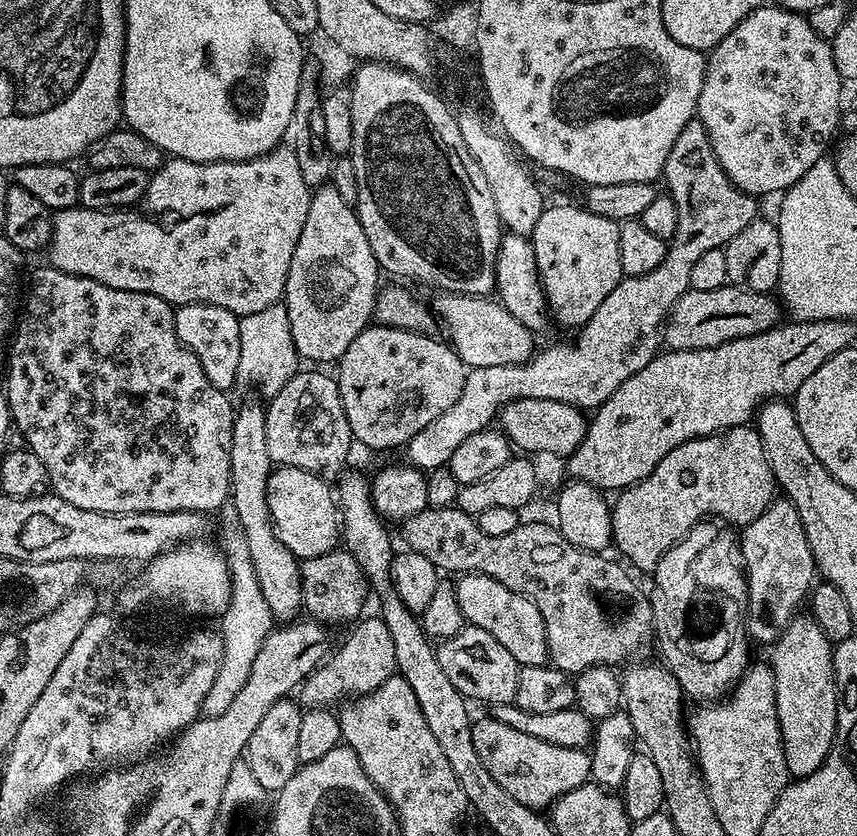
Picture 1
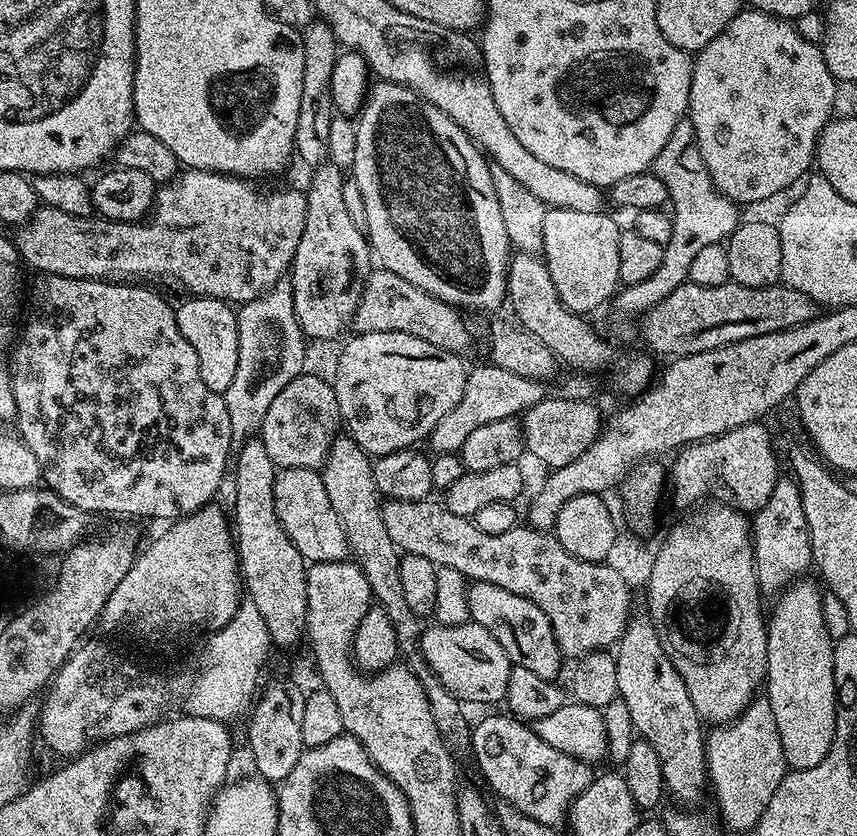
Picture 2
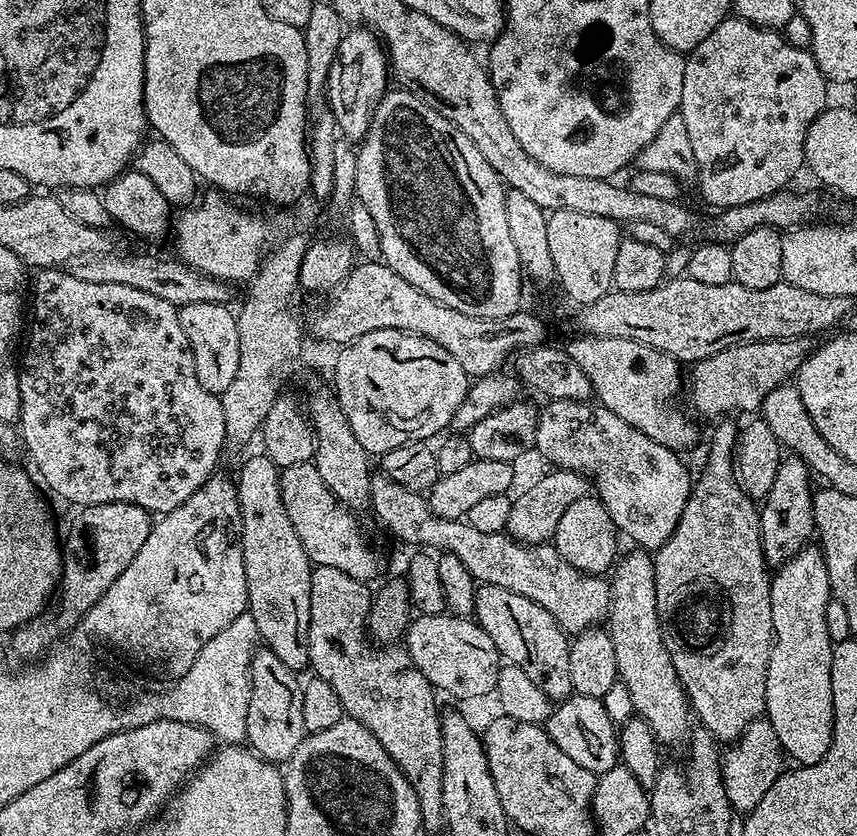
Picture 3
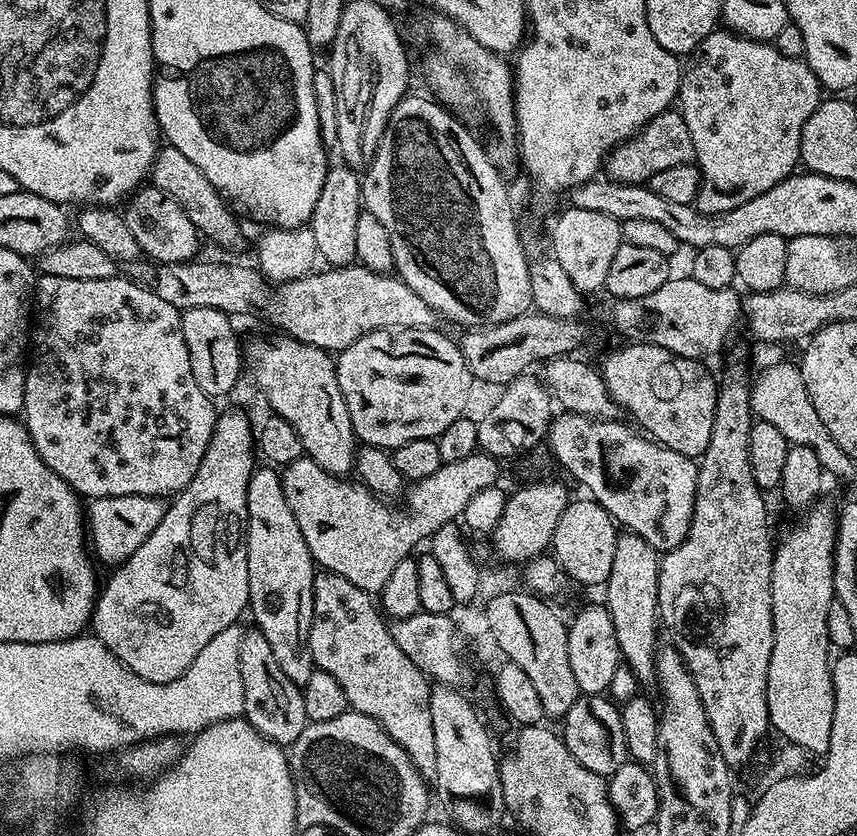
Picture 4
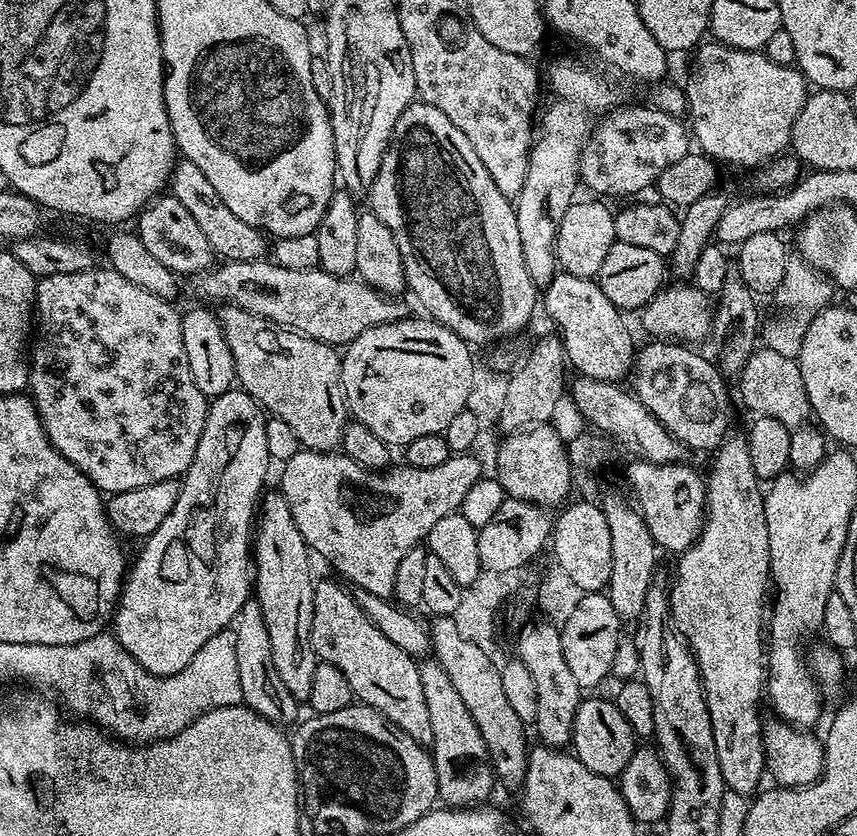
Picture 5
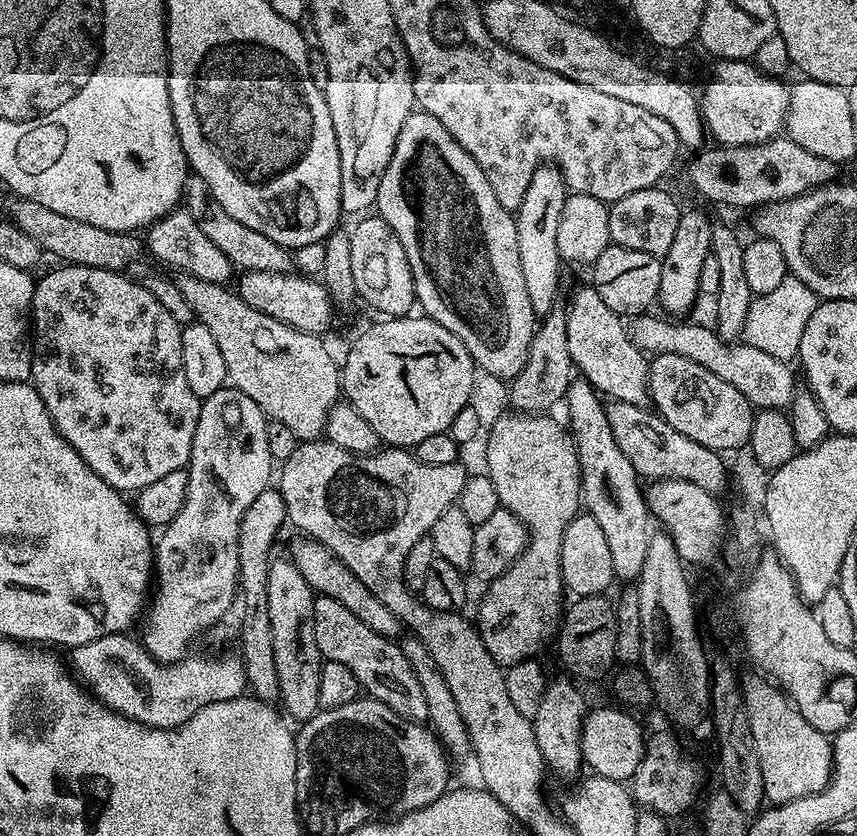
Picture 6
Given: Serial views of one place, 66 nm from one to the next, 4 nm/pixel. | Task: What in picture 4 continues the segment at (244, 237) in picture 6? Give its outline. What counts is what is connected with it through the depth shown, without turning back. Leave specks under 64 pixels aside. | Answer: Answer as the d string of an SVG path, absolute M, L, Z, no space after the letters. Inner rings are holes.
M165 143L156 153L150 180L155 188L170 194L170 198L174 198L174 202L178 202L182 210L186 210L190 222L194 222L201 237L208 239L209 236L214 243L221 244L224 248L232 248L239 242L240 224L236 221L237 213L229 207L220 191L210 182L210 178L206 178L206 174L202 174L202 170L198 170L198 166L194 166L194 162L190 162L190 158L182 154L182 150Z

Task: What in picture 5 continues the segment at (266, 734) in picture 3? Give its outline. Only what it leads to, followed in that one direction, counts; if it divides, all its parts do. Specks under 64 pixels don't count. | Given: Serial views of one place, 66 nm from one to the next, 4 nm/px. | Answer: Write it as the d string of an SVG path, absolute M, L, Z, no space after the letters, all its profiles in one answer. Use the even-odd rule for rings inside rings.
M250 598L236 615L230 628L234 634L234 643L238 657L238 682L242 682L242 701L247 707L253 708L262 718L271 724L285 726L295 725L298 701L278 675L274 666L274 650L270 646L270 630L266 628L266 618L262 616L262 606L254 598Z

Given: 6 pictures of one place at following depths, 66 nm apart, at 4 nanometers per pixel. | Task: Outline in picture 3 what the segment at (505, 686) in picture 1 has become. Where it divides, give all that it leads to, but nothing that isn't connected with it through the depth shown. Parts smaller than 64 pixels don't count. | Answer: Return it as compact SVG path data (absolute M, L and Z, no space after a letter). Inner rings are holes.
M451 614L417 615L408 625L402 644L414 666L426 674L437 693L444 695L445 692L456 700L480 700L495 693L502 657L494 646L494 638L475 619Z

